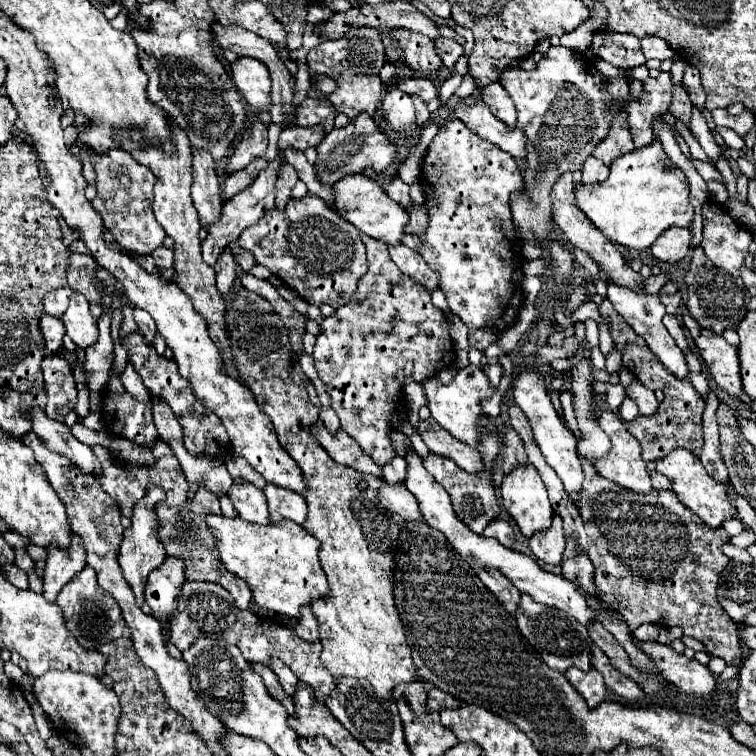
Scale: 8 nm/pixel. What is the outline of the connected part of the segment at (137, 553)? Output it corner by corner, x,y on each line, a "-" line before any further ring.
160,486
148,488
146,490
146,496
134,506
132,526
128,530
124,530
124,540
122,540
122,546
120,546
120,552
118,552
118,562
120,562
122,572
124,572
124,578
130,582
130,586
144,586
148,574
152,570
156,570
166,560
164,548
158,542
158,538
156,538
158,518
156,518
156,512
154,512
156,502
158,500
164,500
164,496
166,496
166,492

